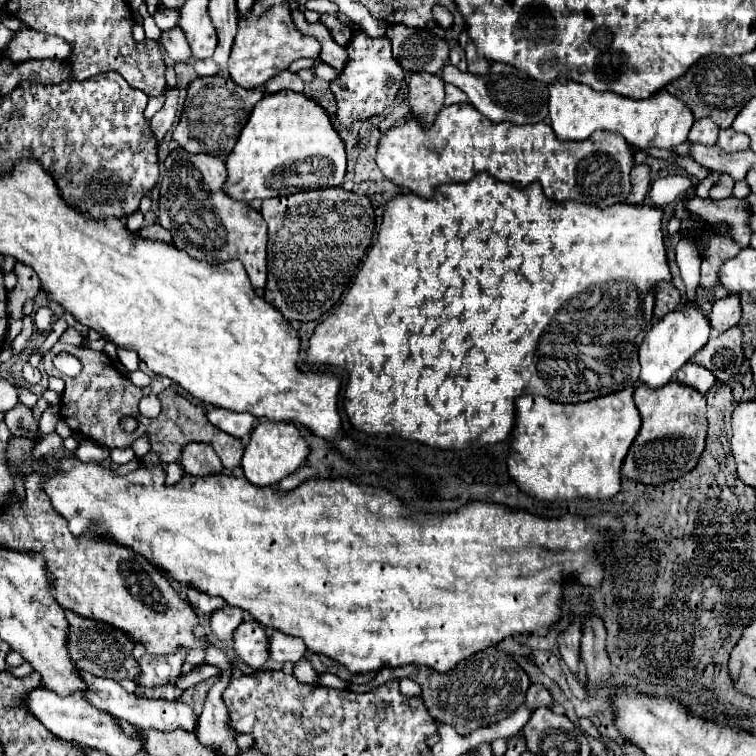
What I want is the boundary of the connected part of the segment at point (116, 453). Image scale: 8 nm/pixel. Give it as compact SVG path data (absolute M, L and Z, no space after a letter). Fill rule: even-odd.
M125 447L125 449L111 449L111 461L113 463L129 463L131 459L135 457L135 453L133 453L133 449L131 447Z

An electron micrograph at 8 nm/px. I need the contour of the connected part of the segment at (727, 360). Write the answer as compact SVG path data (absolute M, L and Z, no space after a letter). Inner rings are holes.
M731 327L725 333L713 335L691 361L707 367L719 381L731 379L743 363L741 329Z

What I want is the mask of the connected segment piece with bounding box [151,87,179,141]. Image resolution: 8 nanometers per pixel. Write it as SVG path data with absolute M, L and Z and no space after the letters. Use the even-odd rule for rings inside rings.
M165 87L165 105L161 107L161 111L157 111L157 115L153 117L151 121L151 129L155 133L155 137L161 141L165 137L165 133L171 129L171 125L175 123L175 117L177 117L177 101L179 101L179 89L173 87Z

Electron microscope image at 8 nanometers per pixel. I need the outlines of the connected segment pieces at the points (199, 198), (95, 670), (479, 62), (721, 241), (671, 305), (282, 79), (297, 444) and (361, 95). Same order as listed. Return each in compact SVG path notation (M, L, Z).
M187 151L169 153L165 159L165 175L161 177L161 199L159 199L159 223L171 233L171 243L177 249L187 251L193 259L203 259L207 263L223 263L229 259L239 259L245 265L245 271L253 283L253 287L265 287L267 283L267 227L259 211L251 209L247 203L231 199L223 191L223 183L227 181L225 163L211 155L191 155Z
M67 613L71 629L69 629L69 651L73 659L77 661L79 669L85 669L97 677L107 679L135 679L137 675L137 663L133 663L131 651L133 643L129 643L127 635L121 635L121 631L113 631L111 627L105 627L105 623L93 623L89 619L81 619L79 615Z
M471 39L467 41L465 53L467 53L467 65L469 65L469 71L471 71L471 73L485 73L485 71L489 71L489 61L483 59L483 57L477 53L477 47L475 47L475 43L473 43Z
M715 237L709 243L709 249L707 249L707 253L703 255L703 261L701 261L701 287L711 289L719 281L721 265L727 259L735 257L739 251L741 251L741 247L733 239Z
M659 283L655 287L655 297L657 297L657 303L655 303L655 319L661 319L669 311L673 311L679 305L679 301L681 301L681 295L675 289L673 283Z
M281 71L281 73L277 73L273 79L269 79L265 83L265 93L277 93L281 89L291 89L291 91L301 93L303 91L303 85L305 83L301 81L299 75L291 73L291 71Z
M261 421L249 439L249 445L243 453L241 467L245 471L245 477L257 485L257 487L267 487L267 485L277 485L283 477L293 473L299 465L305 463L309 455L309 447L305 439L301 437L299 429L293 423L275 423L275 421Z
M353 35L351 43L347 45L347 65L341 71L341 75L331 81L331 93L337 101L337 119L343 127L351 125L353 121L365 121L375 115L381 115L385 109L389 109L401 89L403 73L405 69L399 65L399 61L391 55L391 41L385 37L371 39L369 35Z

